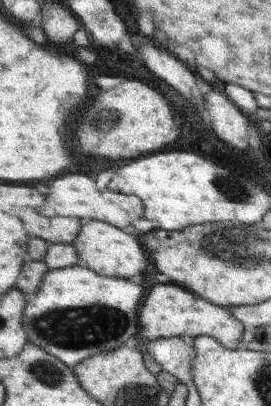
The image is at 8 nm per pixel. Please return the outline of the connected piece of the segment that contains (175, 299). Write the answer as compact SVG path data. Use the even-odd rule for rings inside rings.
M171 283L153 284L147 297L143 299L142 306L138 307L138 317L142 341L179 336L195 338L207 335L217 340L223 347L236 350L241 347L246 329L238 319L234 318L227 306L209 303L188 288Z

